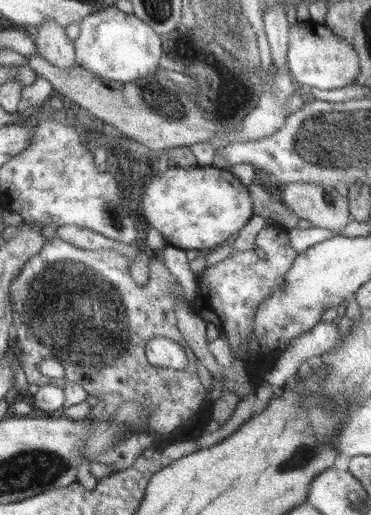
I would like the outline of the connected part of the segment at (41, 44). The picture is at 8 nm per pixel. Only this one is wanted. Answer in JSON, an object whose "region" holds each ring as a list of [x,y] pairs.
{"region":[[[50,19],[37,29],[33,36],[37,54],[61,69],[71,69],[76,65],[74,41],[67,36],[65,27],[57,25]]]}

